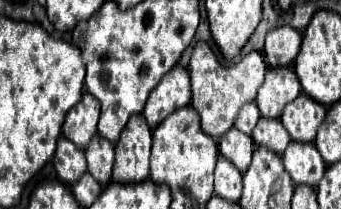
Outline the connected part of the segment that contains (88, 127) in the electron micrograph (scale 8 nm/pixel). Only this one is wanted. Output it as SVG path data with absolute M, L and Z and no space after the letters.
M84 93L82 101L68 111L62 133L66 135L66 139L74 141L74 145L86 149L90 139L96 135L98 115L100 115L98 99L92 97L90 93Z

